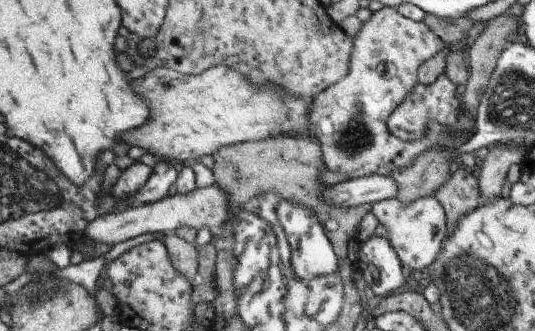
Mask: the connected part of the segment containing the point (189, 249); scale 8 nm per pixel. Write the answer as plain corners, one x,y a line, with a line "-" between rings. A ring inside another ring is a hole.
176,233
174,235
165,235
163,239
168,251
170,251
170,259
172,259
174,268
177,268
177,271
182,273
190,282
196,281
196,277
199,276
200,266
197,245
188,243
186,239
178,237

